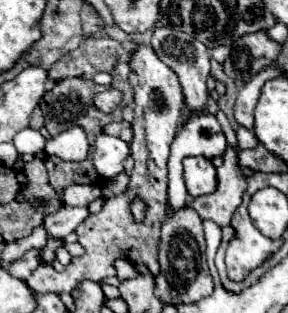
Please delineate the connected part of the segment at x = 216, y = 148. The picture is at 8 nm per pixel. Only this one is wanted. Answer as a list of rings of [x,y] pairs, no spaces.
[[[198,114],[184,124],[184,128],[176,134],[172,142],[172,154],[168,160],[170,170],[168,198],[172,208],[180,208],[186,202],[186,196],[180,196],[184,156],[206,156],[206,158],[222,156],[226,144],[228,144],[226,136],[214,114]]]

